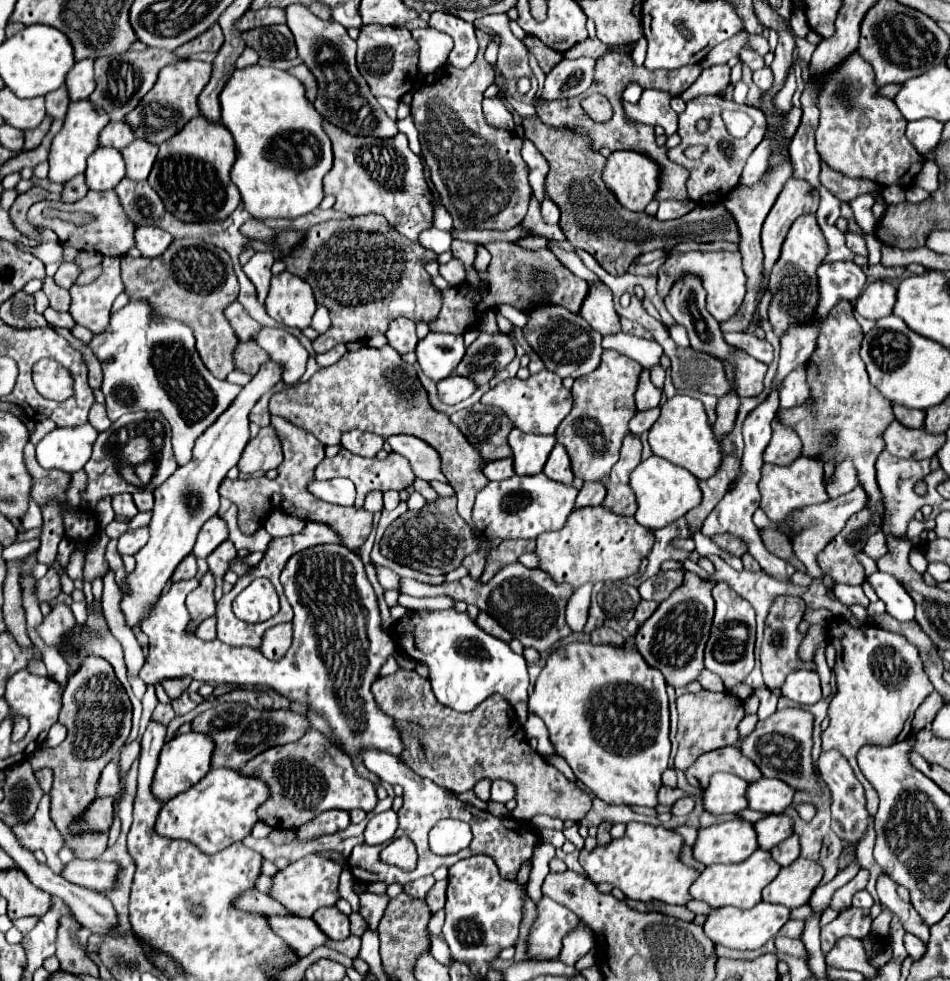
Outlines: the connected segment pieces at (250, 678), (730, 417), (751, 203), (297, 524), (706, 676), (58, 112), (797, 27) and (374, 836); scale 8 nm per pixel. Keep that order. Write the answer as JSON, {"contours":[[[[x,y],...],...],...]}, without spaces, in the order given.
{"contours":[[[[315,545],[307,551],[295,553],[285,569],[281,571],[281,583],[285,589],[285,597],[289,605],[295,611],[293,617],[293,645],[287,651],[285,657],[277,661],[269,661],[259,649],[253,647],[231,647],[223,641],[201,641],[199,637],[185,635],[185,627],[189,621],[187,609],[185,609],[185,597],[197,587],[197,579],[189,581],[177,581],[171,585],[171,589],[157,601],[155,611],[141,623],[141,631],[149,637],[149,657],[139,672],[139,677],[147,685],[155,685],[163,679],[171,677],[183,677],[189,675],[197,681],[217,681],[227,685],[249,685],[249,687],[269,687],[275,693],[287,697],[295,703],[305,703],[311,711],[321,715],[329,727],[333,737],[337,739],[339,747],[351,757],[353,767],[359,777],[369,779],[373,785],[379,785],[381,779],[367,771],[367,767],[361,761],[363,751],[375,749],[375,751],[387,751],[387,753],[401,753],[403,741],[399,735],[399,729],[395,727],[395,721],[389,719],[387,713],[379,711],[379,705],[375,703],[371,695],[371,685],[379,677],[379,669],[385,665],[387,657],[395,653],[395,645],[391,637],[383,631],[383,621],[377,605],[377,595],[365,575],[365,565],[361,557],[347,549],[345,545]]],[[[729,393],[729,395],[719,399],[719,403],[717,403],[717,423],[713,425],[717,441],[721,441],[721,437],[733,429],[737,409],[739,409],[739,397],[735,393]]],[[[789,153],[783,155],[783,163],[779,163],[779,167],[775,167],[775,171],[771,171],[771,175],[767,175],[767,183],[755,183],[755,185],[740,185],[736,188],[734,194],[731,192],[725,197],[724,204],[733,215],[737,226],[739,227],[740,242],[739,253],[743,255],[743,271],[747,275],[747,295],[745,301],[741,305],[741,309],[735,313],[735,317],[731,317],[729,321],[721,323],[721,331],[729,333],[729,331],[747,331],[747,327],[751,325],[751,319],[755,317],[755,309],[757,309],[757,301],[763,297],[765,293],[765,281],[763,281],[763,247],[759,243],[759,235],[761,235],[761,227],[765,217],[769,215],[777,195],[781,193],[785,181],[791,177],[791,159]]],[[[275,509],[267,521],[265,521],[265,529],[271,537],[287,537],[287,535],[295,535],[305,527],[303,519],[297,517],[287,517],[281,509]]],[[[703,669],[703,671],[699,673],[697,681],[701,683],[703,689],[709,689],[709,691],[723,691],[723,689],[725,689],[723,683],[721,683],[721,679],[719,679],[715,673],[707,671],[707,669]]],[[[59,87],[45,95],[45,109],[47,115],[53,119],[63,119],[67,113],[67,105],[69,105],[69,95],[65,87]]],[[[799,7],[799,11],[791,15],[791,29],[793,29],[793,33],[795,33],[797,37],[805,37],[807,31],[811,29],[809,23],[807,23],[807,17],[805,17],[805,13],[803,13],[803,7]]],[[[393,809],[383,811],[383,813],[373,815],[369,819],[367,829],[365,829],[365,841],[369,845],[377,845],[377,843],[391,841],[395,829],[397,829],[397,813]]]]}

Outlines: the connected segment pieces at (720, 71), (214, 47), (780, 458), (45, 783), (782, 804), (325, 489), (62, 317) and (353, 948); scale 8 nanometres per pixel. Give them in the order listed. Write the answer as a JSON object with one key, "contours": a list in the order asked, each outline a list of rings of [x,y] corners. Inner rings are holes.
{"contours":[[[[713,65],[705,69],[699,79],[681,95],[683,101],[691,101],[697,95],[715,95],[729,85],[729,65]]],[[[215,25],[211,27],[209,31],[205,31],[203,35],[199,35],[197,39],[193,39],[191,43],[185,43],[181,47],[177,47],[173,53],[179,57],[179,59],[185,59],[189,57],[191,53],[199,53],[199,51],[219,51],[223,43],[223,33],[221,33],[221,27]]],[[[775,419],[773,421],[773,437],[771,437],[771,443],[767,445],[767,449],[763,453],[765,463],[789,465],[799,455],[801,455],[801,439],[799,439],[799,435],[793,429],[783,427]]],[[[41,769],[41,771],[37,771],[35,775],[37,775],[37,779],[39,779],[41,789],[43,789],[45,793],[49,793],[49,791],[51,791],[51,785],[53,785],[53,771],[51,771],[51,769]]],[[[761,777],[759,781],[747,787],[745,795],[747,795],[749,809],[761,811],[761,813],[783,813],[785,807],[791,803],[795,791],[779,779]]],[[[331,479],[331,481],[313,481],[309,491],[329,503],[351,507],[355,501],[355,485],[349,479]]],[[[51,307],[47,308],[47,311],[43,313],[47,317],[49,325],[53,325],[59,328],[73,329],[77,323],[71,319],[71,315],[68,312],[55,311]]],[[[351,935],[351,937],[343,939],[343,941],[329,941],[329,943],[327,943],[327,947],[335,949],[335,951],[339,951],[339,953],[343,953],[343,955],[351,957],[351,959],[355,959],[355,957],[357,957],[357,953],[359,953],[359,947],[361,947],[361,937]]]]}

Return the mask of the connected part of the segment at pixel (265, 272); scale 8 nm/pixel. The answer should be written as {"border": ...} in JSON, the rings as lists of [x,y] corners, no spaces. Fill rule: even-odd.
{"border":[[[255,253],[245,265],[243,271],[251,279],[251,283],[257,289],[257,299],[261,305],[265,305],[267,291],[271,285],[271,265],[275,263],[275,257],[271,253]]]}

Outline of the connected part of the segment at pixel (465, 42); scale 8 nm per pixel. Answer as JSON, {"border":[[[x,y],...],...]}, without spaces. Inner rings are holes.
{"border":[[[437,11],[437,13],[431,13],[429,27],[443,31],[443,33],[453,37],[455,47],[449,55],[449,61],[447,61],[449,65],[453,65],[457,69],[467,69],[475,61],[477,37],[475,37],[475,31],[473,31],[473,23],[467,23],[459,17],[455,17],[455,15]]]}

